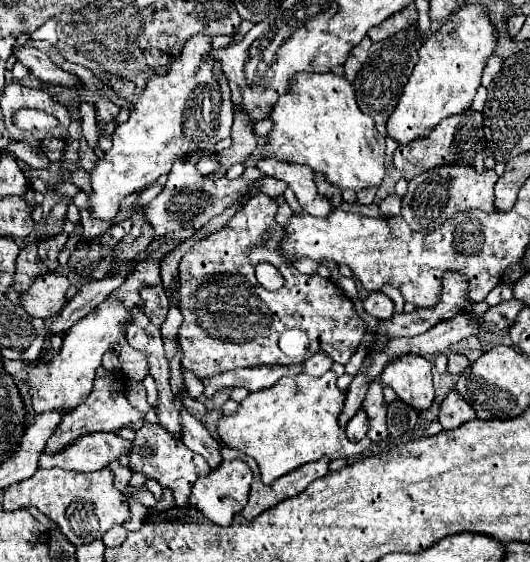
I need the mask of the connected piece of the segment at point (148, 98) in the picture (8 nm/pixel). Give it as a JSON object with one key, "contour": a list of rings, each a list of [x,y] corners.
{"contour":[[[199,35],[187,41],[181,55],[167,69],[167,75],[153,75],[135,103],[129,121],[117,125],[113,133],[113,147],[97,159],[91,171],[89,213],[95,219],[111,221],[119,213],[121,201],[153,185],[163,173],[171,171],[171,165],[185,159],[195,149],[213,149],[213,145],[231,133],[233,103],[229,95],[227,79],[215,79],[213,59],[201,63],[203,55],[211,49],[209,35]]]}

